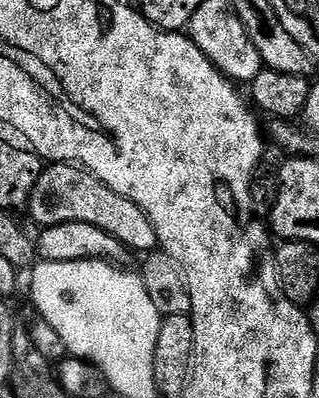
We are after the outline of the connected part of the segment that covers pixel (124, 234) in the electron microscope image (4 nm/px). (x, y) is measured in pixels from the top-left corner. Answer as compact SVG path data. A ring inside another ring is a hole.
M53 162L42 171L27 205L27 212L40 226L65 223L68 220L83 220L93 223L110 235L117 237L134 253L148 254L158 247L157 231L149 215L134 200L108 188L100 177L73 162Z

